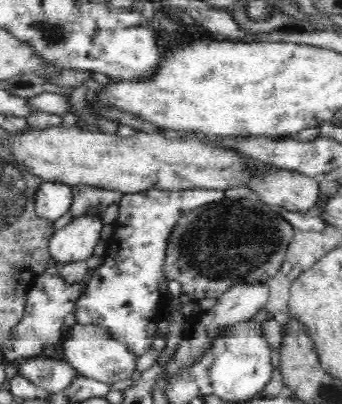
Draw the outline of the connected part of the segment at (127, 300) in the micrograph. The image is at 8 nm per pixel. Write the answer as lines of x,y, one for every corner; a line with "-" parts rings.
186,189
186,190
145,190
144,192
139,193
130,193
123,194
123,197
116,203
118,207
117,219
115,219
115,223
112,223
112,227
115,227
115,235
113,235
113,243
108,245
108,249
105,253
105,261
103,261
103,265
100,265
97,268
97,273
93,275
93,279
91,279
91,283
89,283
89,287
87,287
87,293
82,291
80,296
77,299
77,303
75,303
75,315
77,315
76,323
81,323
81,325
85,325
87,327
95,327
99,325
99,327
103,328
103,332
106,332
107,335
111,336
113,339
117,339
126,343
130,348
130,352
134,353
134,355
141,356
143,353
149,351
152,346
152,341
155,337
155,333
157,333
157,323
161,320
159,317
159,313
157,313
157,309
159,309
159,301
161,301
161,297
165,295
163,292
159,292
157,289
157,283
159,281
163,281
164,273
164,263
166,258
166,249
168,248
168,239
169,236
172,235
173,228
177,226
177,223
180,221
181,217
184,216
185,212
191,212
192,209
195,209
203,204
211,204
215,201
219,201
225,198
225,192
220,189

